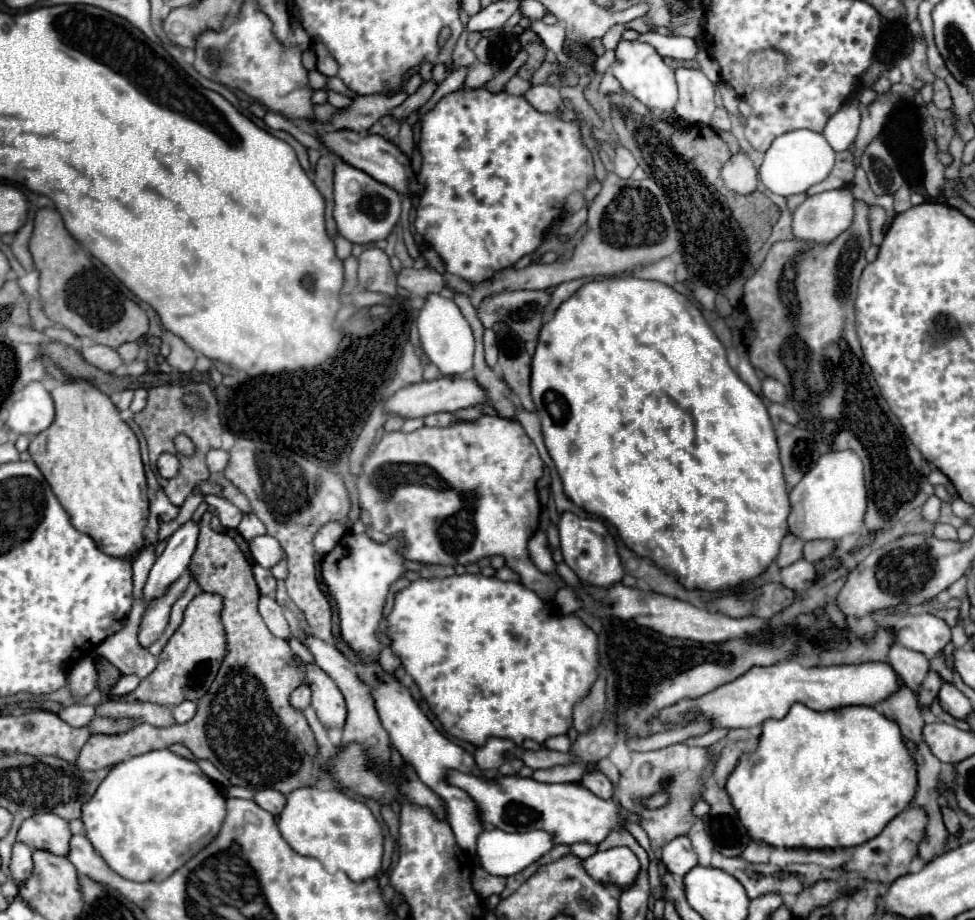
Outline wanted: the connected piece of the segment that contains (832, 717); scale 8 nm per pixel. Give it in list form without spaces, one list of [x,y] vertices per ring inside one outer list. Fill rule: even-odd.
[[[794,704],[784,718],[766,720],[762,724],[762,734],[760,734],[756,748],[748,756],[742,756],[738,760],[736,768],[728,776],[726,790],[728,790],[728,796],[732,798],[732,806],[736,806],[736,814],[740,818],[740,822],[744,822],[744,828],[748,830],[748,836],[754,842],[768,844],[774,848],[808,848],[808,850],[852,848],[852,846],[860,846],[860,844],[876,838],[876,834],[880,834],[880,830],[884,830],[884,826],[896,814],[906,810],[906,806],[912,802],[914,790],[916,790],[916,764],[914,764],[912,754],[906,750],[906,746],[902,742],[898,724],[884,718],[872,706],[844,706],[844,708],[826,710],[826,712],[816,712],[816,710],[806,708],[804,704]]]

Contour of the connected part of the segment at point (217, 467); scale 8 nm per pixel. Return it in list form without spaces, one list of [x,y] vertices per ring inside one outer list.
[[[210,450],[206,454],[206,464],[208,464],[208,470],[212,474],[222,472],[226,468],[226,464],[228,464],[228,452],[226,450]]]

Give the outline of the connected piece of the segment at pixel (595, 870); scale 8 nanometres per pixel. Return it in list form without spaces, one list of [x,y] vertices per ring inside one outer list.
[[[616,846],[612,850],[596,852],[594,856],[586,858],[584,868],[594,880],[600,880],[604,884],[618,884],[620,888],[628,888],[640,870],[640,862],[636,854],[632,854],[630,848]]]

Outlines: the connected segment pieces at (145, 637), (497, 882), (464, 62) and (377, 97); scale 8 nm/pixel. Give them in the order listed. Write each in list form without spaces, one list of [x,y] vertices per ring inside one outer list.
[[[186,572],[178,582],[174,582],[174,584],[168,588],[168,592],[166,592],[162,598],[154,600],[154,602],[148,606],[148,610],[144,612],[142,624],[140,624],[140,632],[138,632],[138,642],[140,642],[144,648],[148,648],[148,646],[162,634],[162,630],[164,630],[166,624],[168,624],[168,614],[170,614],[170,608],[172,608],[174,600],[186,590],[186,586],[188,586],[190,580],[192,580],[192,574]]]
[[[476,868],[472,874],[472,886],[474,886],[476,894],[486,900],[492,894],[502,894],[502,890],[506,886],[506,878],[498,878],[498,876],[488,874],[482,868]]]
[[[464,30],[462,36],[458,38],[454,50],[452,50],[452,64],[450,64],[450,72],[452,70],[458,70],[458,68],[468,68],[476,62],[476,54],[466,46],[466,38],[468,38],[468,32]]]
[[[406,90],[400,92],[378,92],[368,96],[356,96],[352,106],[334,114],[330,124],[334,128],[348,128],[354,132],[368,130],[376,120],[380,120],[384,114],[390,114],[392,108],[400,106],[406,100]]]

